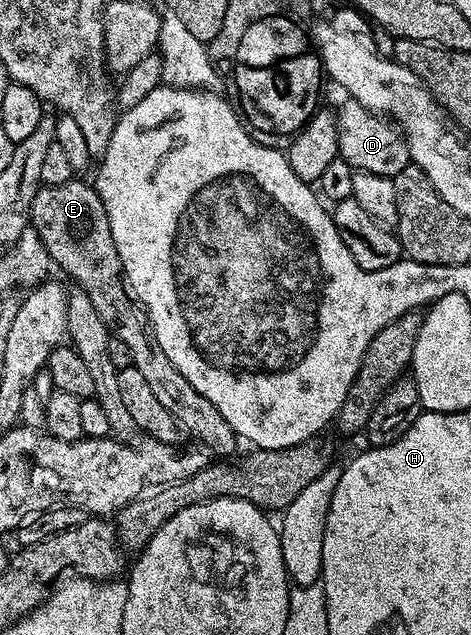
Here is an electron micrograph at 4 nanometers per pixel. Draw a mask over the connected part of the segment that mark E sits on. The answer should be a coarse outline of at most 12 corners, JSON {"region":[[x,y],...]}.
{"region":[[72,178],[38,193],[52,261],[129,345],[161,406],[208,453],[237,437],[165,358],[129,295],[109,214]]}

